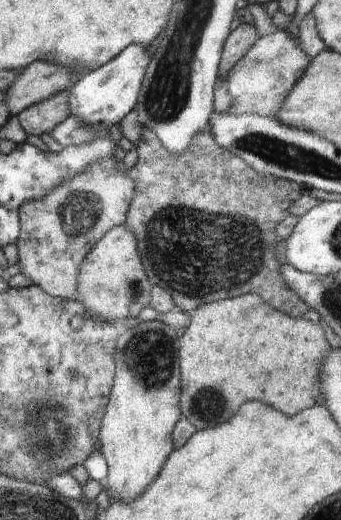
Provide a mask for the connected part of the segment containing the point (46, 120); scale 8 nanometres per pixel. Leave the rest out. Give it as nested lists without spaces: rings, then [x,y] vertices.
[[[68,91],[54,94],[44,102],[38,102],[17,115],[19,123],[27,135],[44,135],[50,133],[70,114]]]

